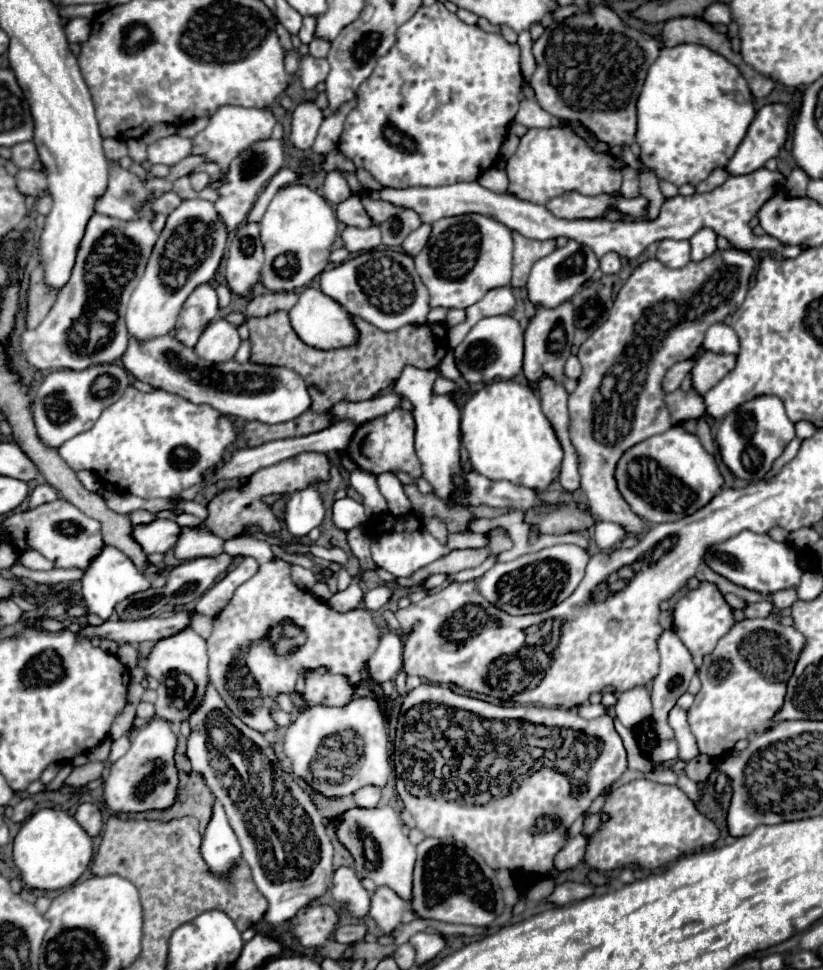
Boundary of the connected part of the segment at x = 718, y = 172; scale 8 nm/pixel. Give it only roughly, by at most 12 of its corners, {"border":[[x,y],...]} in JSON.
{"border":[[716,168],[704,182],[696,186],[696,192],[710,192],[724,184],[728,172]]}

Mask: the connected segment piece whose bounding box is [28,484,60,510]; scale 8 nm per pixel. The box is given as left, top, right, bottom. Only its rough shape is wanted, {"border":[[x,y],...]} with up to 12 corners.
{"border":[[42,484],[32,490],[28,508],[58,500],[52,486]]}

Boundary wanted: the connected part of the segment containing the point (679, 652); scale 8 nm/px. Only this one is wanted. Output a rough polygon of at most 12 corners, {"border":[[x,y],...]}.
{"border":[[672,630],[658,638],[660,672],[652,682],[658,738],[674,738],[668,712],[696,674]]}

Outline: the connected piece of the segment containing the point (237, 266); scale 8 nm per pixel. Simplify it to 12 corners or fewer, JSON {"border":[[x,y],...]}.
{"border":[[256,222],[230,238],[226,280],[240,298],[260,280]]}

